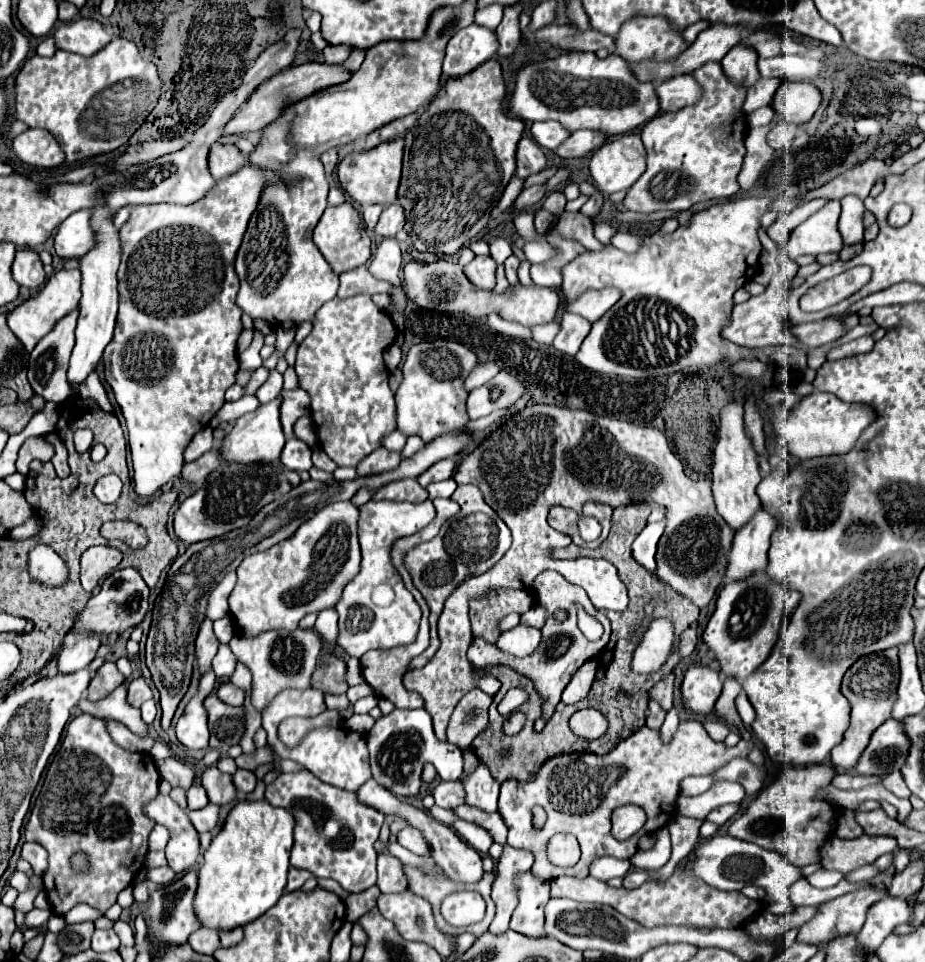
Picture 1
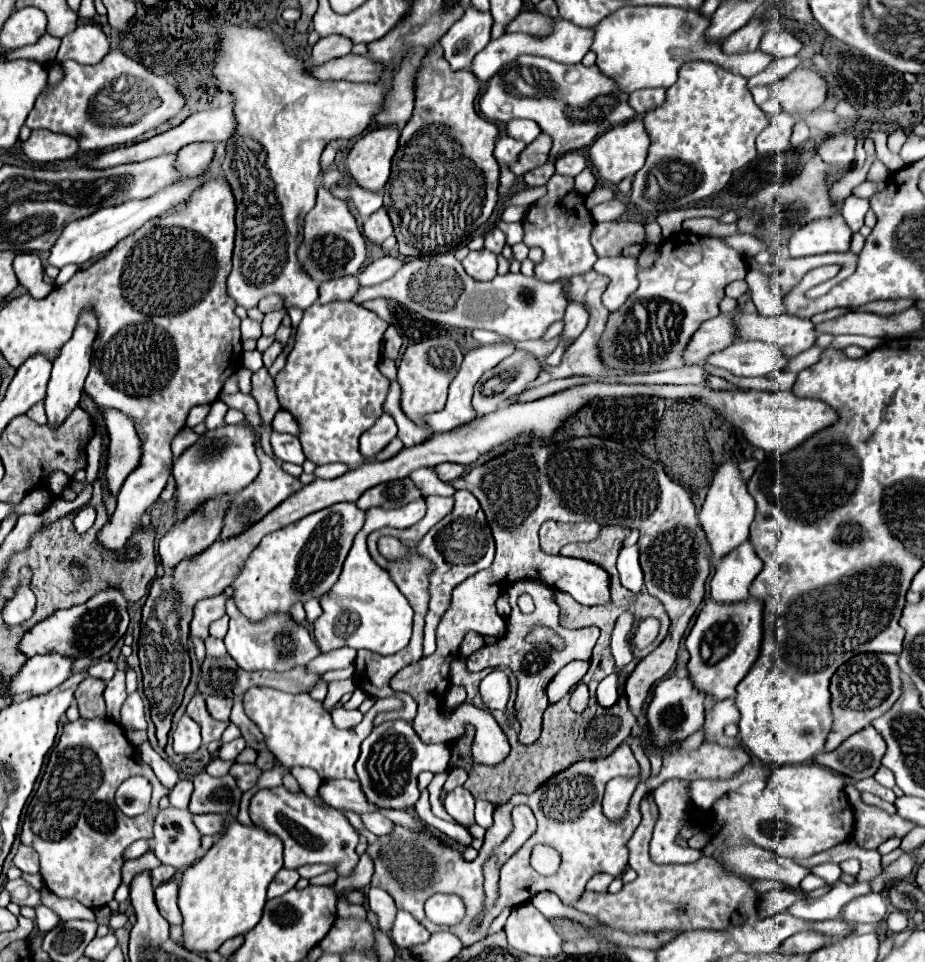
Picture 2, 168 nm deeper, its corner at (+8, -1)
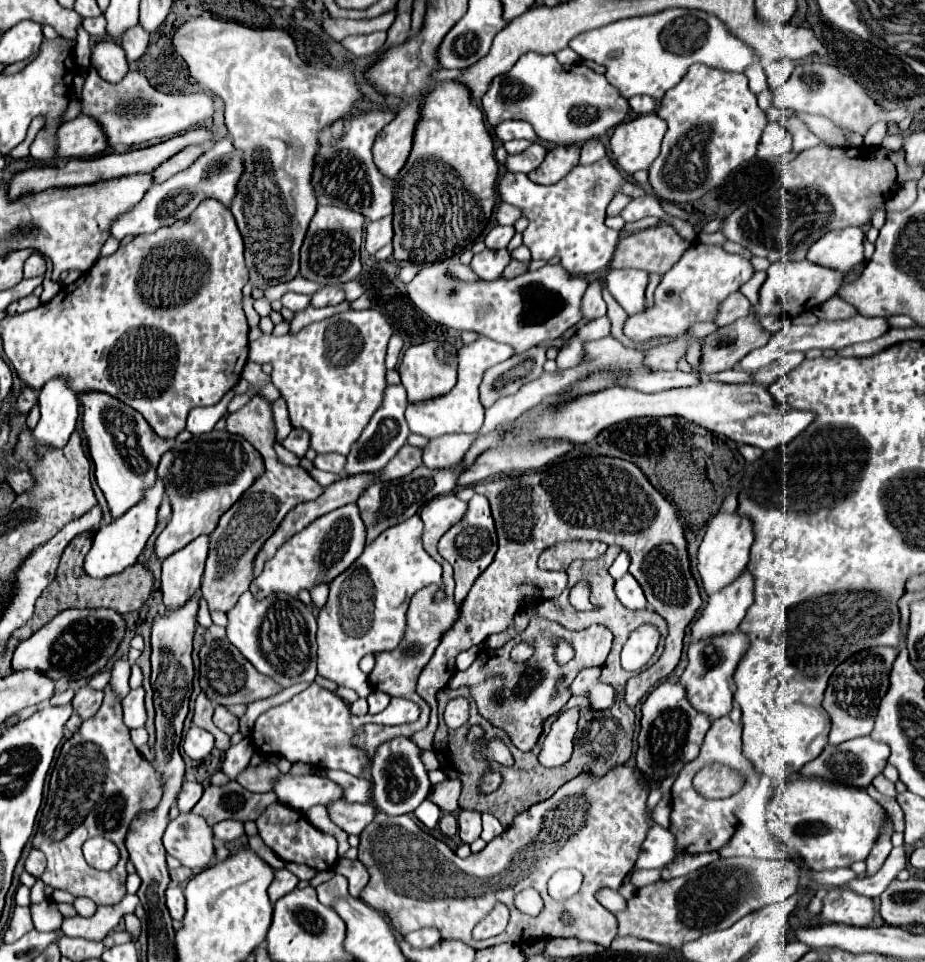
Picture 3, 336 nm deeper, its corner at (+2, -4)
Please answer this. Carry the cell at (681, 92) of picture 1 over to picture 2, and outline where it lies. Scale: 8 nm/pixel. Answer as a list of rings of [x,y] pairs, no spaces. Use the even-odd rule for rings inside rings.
[[[647,88],[647,90],[637,90],[631,94],[631,106],[637,114],[645,114],[665,102],[667,90],[665,88]]]

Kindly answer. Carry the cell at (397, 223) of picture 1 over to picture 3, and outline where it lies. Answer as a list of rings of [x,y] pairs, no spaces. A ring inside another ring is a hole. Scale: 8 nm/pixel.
[[[383,217],[379,221],[367,223],[367,229],[365,229],[365,249],[367,249],[369,255],[379,251],[383,245],[391,243],[391,239],[393,239],[391,217]]]

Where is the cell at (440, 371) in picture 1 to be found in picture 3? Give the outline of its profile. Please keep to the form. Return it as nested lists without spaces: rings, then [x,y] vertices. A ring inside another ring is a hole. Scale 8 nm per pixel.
[[[427,341],[427,343],[409,347],[401,359],[401,365],[397,367],[397,371],[401,375],[401,385],[407,389],[407,401],[417,403],[417,401],[439,397],[439,395],[445,395],[447,391],[451,391],[451,387],[455,385],[455,379],[457,379],[455,355],[457,355],[455,345],[451,345],[447,341]]]

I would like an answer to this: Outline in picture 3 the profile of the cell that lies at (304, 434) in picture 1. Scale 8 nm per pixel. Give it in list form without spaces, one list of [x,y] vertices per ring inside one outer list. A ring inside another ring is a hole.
[[[279,397],[273,401],[273,417],[275,417],[275,425],[277,425],[277,439],[283,441],[289,433],[291,433],[291,423],[289,423],[289,415],[287,415],[287,407],[285,407],[285,399]]]

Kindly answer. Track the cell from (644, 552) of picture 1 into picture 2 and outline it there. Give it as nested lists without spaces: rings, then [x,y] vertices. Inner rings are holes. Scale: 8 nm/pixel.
[[[633,544],[623,548],[617,558],[617,570],[621,574],[621,584],[631,592],[643,590],[643,570],[639,564],[639,546]]]

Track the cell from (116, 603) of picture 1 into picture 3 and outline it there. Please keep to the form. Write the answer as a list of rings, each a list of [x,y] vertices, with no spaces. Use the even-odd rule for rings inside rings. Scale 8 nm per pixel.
[[[67,609],[15,649],[11,667],[13,671],[33,669],[53,681],[61,677],[69,677],[73,681],[87,679],[107,665],[123,635],[125,621],[111,609]]]

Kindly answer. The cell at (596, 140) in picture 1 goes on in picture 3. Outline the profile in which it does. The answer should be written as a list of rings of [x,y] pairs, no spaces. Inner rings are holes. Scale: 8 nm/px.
[[[531,143],[531,147],[527,147],[523,153],[517,155],[507,155],[505,159],[505,169],[511,173],[529,173],[535,167],[539,167],[539,163],[543,161],[547,149],[539,143]]]

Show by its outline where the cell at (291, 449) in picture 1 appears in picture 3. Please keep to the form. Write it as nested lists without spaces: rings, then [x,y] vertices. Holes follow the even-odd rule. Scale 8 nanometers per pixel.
[[[293,429],[289,437],[283,441],[283,447],[293,451],[297,457],[303,457],[305,451],[309,449],[309,433],[303,429]]]

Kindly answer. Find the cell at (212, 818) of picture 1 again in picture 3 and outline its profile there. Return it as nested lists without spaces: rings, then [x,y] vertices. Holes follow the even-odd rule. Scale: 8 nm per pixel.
[[[223,821],[223,823],[213,825],[213,833],[221,841],[235,841],[241,835],[245,835],[245,829],[241,821]]]

